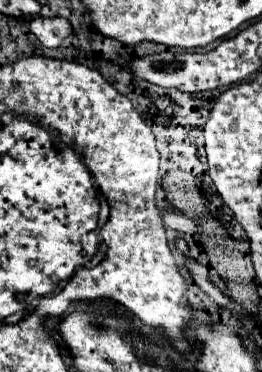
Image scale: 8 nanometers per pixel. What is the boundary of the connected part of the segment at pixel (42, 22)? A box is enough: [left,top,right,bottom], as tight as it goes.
[29,18,73,48]

